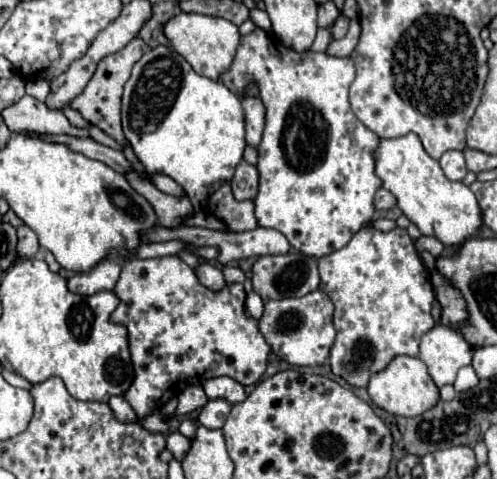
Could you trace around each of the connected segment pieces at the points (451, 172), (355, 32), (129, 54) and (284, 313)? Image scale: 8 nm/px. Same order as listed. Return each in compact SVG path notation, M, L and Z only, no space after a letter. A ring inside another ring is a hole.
M448 151L440 157L440 167L444 171L444 175L452 181L462 181L468 173L466 169L466 161L464 161L464 153L462 151Z
M350 19L350 29L348 29L346 37L334 39L330 43L330 47L326 49L326 53L332 53L334 57L350 57L350 53L358 45L358 41L360 41L360 23L358 23L358 19Z
M134 37L124 49L120 49L118 53L112 53L112 55L108 55L106 59L102 59L102 61L98 63L96 73L94 73L92 79L88 81L86 89L84 89L78 97L74 97L74 99L70 101L70 107L72 107L72 109L80 111L82 117L84 117L88 123L100 127L104 133L108 133L108 135L110 135L112 139L116 139L120 145L126 145L126 137L124 137L122 127L120 127L120 97L122 97L122 89L124 89L124 83L126 83L128 77L130 77L130 71L132 71L134 63L144 55L144 51L146 51L146 43L144 43L140 37Z
M312 291L300 299L286 297L278 301L268 301L264 307L264 315L260 319L260 333L264 335L272 351L290 365L322 365L336 337L332 313L334 303L324 291Z

